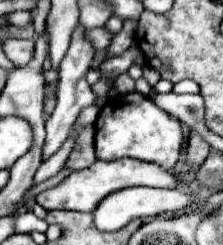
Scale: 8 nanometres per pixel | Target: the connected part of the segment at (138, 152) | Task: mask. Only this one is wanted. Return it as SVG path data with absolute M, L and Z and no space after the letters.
M126 93L108 99L108 103L100 109L94 127L96 127L94 149L96 157L102 161L134 157L140 161L152 161L166 169L172 169L184 145L184 131L180 121L170 117L166 111L156 107L148 97L140 93Z

